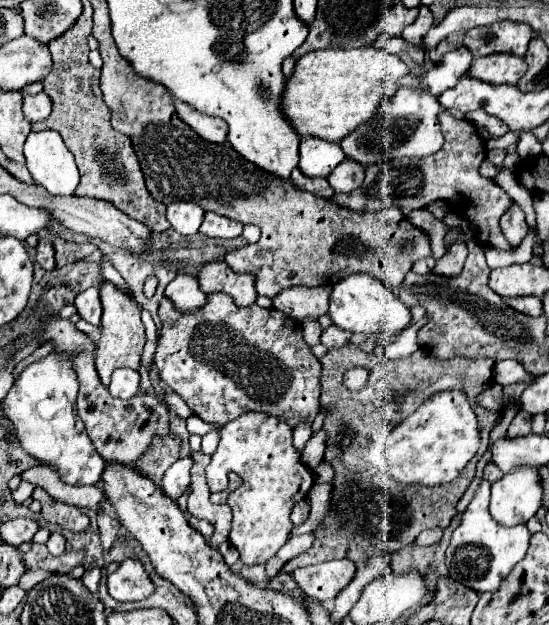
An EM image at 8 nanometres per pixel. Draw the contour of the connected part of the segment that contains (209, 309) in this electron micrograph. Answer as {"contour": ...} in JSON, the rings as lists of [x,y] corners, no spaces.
{"contour":[[[210,294],[206,306],[194,314],[180,314],[162,298],[158,306],[162,322],[160,340],[154,354],[154,366],[166,386],[184,398],[188,408],[204,422],[222,428],[244,412],[264,412],[284,420],[290,428],[302,422],[314,422],[320,408],[320,362],[310,352],[302,338],[302,328],[296,320],[274,308],[240,308],[228,294]]]}

